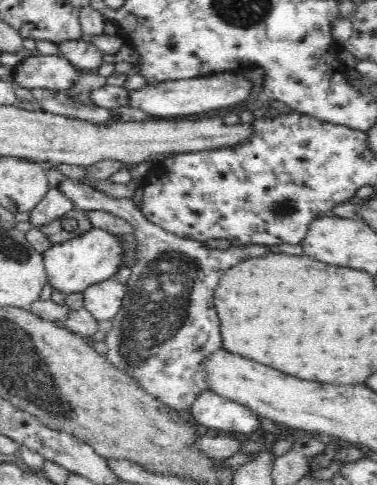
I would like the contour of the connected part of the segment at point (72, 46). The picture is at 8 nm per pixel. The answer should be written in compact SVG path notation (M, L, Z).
M87 38L64 41L58 44L58 54L64 56L73 66L96 71L103 63L103 52L90 44Z

